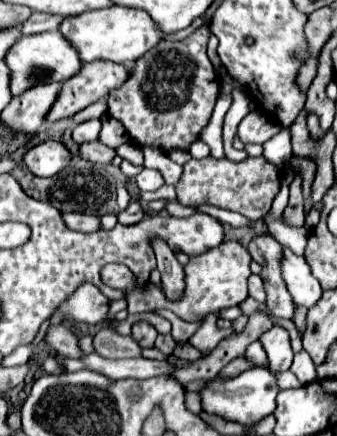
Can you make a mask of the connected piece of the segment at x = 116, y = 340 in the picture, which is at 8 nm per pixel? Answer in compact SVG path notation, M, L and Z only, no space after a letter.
M102 327L94 335L94 351L104 359L124 359L140 357L140 345L132 337L118 335L116 331Z

